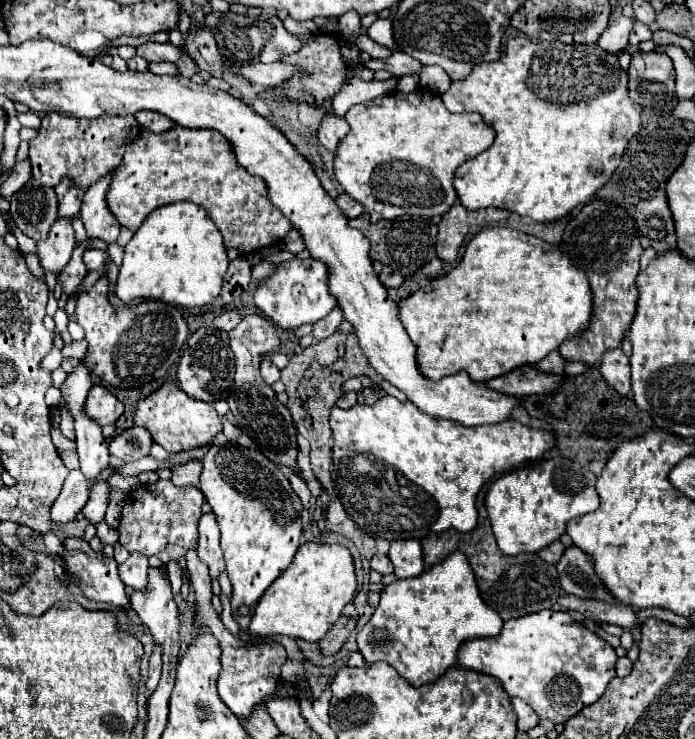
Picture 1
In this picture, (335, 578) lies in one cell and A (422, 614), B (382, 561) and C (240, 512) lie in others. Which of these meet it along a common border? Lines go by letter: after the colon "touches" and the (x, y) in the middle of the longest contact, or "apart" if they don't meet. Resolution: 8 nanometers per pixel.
A: apart
B: apart
C: touches (277, 577)

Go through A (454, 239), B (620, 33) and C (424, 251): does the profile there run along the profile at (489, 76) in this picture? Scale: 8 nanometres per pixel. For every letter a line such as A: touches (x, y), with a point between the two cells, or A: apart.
A: touches (466, 207)
B: touches (606, 49)
C: apart

